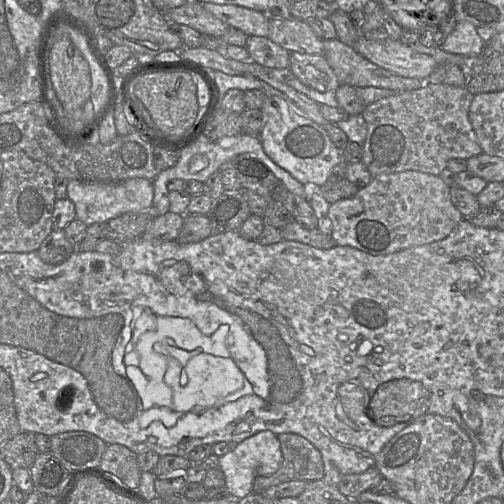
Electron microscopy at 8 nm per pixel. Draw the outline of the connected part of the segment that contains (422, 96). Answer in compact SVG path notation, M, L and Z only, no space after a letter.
M424 83L418 89L395 92L367 105L361 113L367 125L367 134L362 145L362 163L373 177L407 170L439 175L449 160L455 158L467 160L482 153L469 119L473 97L466 87Z

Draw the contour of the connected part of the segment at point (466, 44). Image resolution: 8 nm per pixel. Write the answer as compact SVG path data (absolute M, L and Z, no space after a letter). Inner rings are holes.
M459 21L441 45L441 49L466 58L476 58L482 53L485 45L473 24Z

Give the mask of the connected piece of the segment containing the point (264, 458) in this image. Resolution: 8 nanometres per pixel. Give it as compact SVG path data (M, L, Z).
M261 431L253 436L236 444L234 449L219 457L219 469L223 472L225 477L225 488L230 497L234 499L242 499L253 492L254 480L258 476L270 476L274 474L281 466L282 451L277 436L271 431Z

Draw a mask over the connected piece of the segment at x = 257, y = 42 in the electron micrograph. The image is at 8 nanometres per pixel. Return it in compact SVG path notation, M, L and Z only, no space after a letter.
M248 36L246 49L250 60L267 68L289 68L290 52L268 37Z

